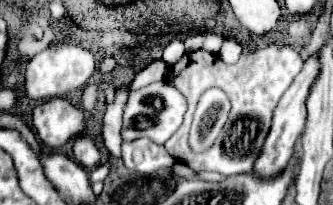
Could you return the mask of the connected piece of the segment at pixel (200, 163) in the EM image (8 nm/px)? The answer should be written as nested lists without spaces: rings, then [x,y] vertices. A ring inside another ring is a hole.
[[[272,44],[262,50],[242,54],[240,60],[232,66],[224,64],[218,56],[204,52],[204,50],[196,50],[192,54],[184,56],[178,64],[174,64],[168,70],[168,78],[170,78],[172,86],[176,86],[184,94],[184,98],[188,102],[188,110],[184,114],[182,126],[164,144],[164,148],[170,152],[170,156],[188,164],[196,172],[212,170],[212,172],[220,172],[224,176],[232,176],[232,174],[242,174],[242,172],[252,170],[256,158],[262,152],[264,140],[270,132],[272,112],[274,112],[278,100],[282,98],[282,94],[286,92],[286,88],[292,84],[296,74],[302,70],[302,62],[304,62],[302,56],[292,46],[280,46],[280,44]],[[208,88],[224,90],[230,98],[232,108],[230,108],[230,116],[228,116],[224,130],[216,138],[216,144],[204,152],[194,152],[188,146],[188,130],[190,130],[192,114],[196,110],[196,102]]]

